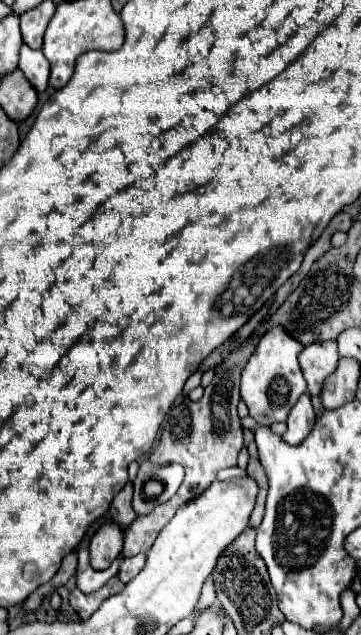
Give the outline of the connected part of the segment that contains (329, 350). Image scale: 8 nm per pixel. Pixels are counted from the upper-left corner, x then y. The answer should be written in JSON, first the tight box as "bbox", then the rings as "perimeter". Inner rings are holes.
{"bbox":[299,341,337,395],"perimeter":[[[315,341],[299,353],[299,365],[303,377],[309,385],[309,395],[319,395],[321,385],[337,367],[337,343],[335,341]]]}

